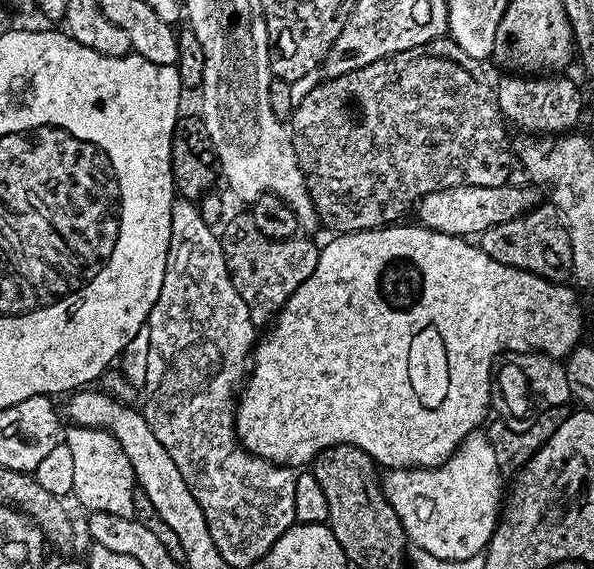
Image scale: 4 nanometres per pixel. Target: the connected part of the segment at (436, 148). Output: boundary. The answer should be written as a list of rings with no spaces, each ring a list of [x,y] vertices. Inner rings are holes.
[[[398,51],[395,55],[390,55],[387,59],[377,59],[368,65],[364,65],[355,71],[343,71],[330,77],[327,83],[318,83],[306,96],[297,100],[294,114],[288,120],[288,132],[290,136],[290,143],[294,147],[295,156],[298,159],[298,166],[301,167],[303,175],[306,177],[306,188],[310,191],[310,196],[314,202],[314,208],[318,210],[318,223],[321,226],[326,226],[328,230],[334,231],[330,233],[349,233],[351,231],[372,231],[376,227],[385,227],[387,225],[394,225],[399,222],[398,219],[406,210],[413,208],[419,199],[423,199],[428,193],[439,191],[440,189],[448,189],[449,187],[501,187],[504,179],[502,179],[502,166],[505,165],[506,159],[502,156],[502,133],[498,129],[500,124],[500,115],[496,110],[495,104],[486,100],[486,95],[482,92],[480,84],[474,80],[474,75],[466,67],[461,67],[454,59],[449,59],[446,55],[422,55],[426,53],[415,53],[414,51]]]

